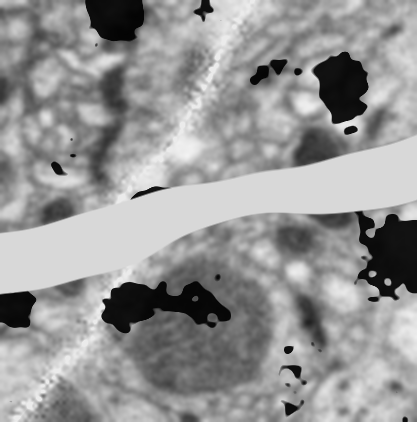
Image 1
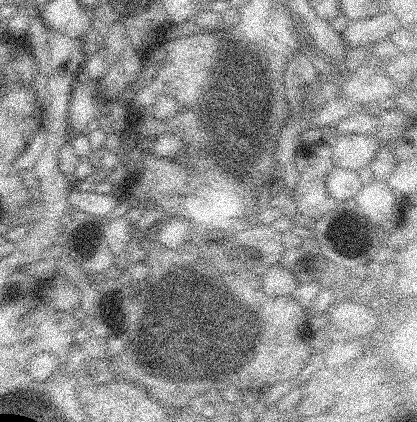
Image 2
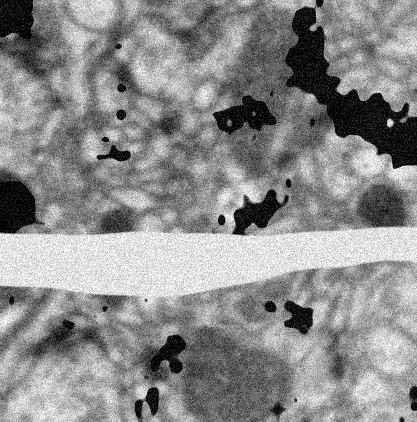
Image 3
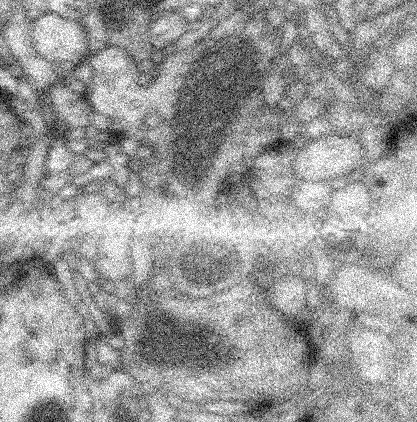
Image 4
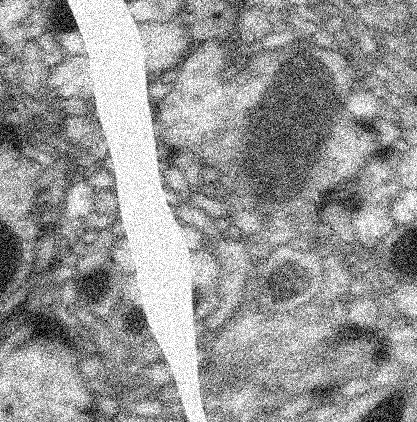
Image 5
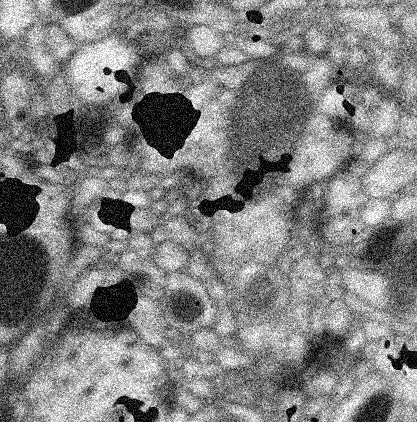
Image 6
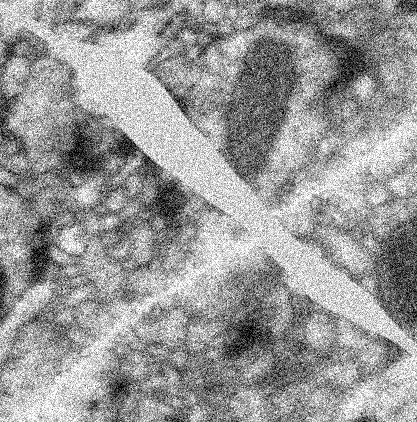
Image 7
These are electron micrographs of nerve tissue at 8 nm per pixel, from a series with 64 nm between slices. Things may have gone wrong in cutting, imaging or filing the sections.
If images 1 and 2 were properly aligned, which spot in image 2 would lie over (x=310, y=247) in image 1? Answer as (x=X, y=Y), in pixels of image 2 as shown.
(x=321, y=274)

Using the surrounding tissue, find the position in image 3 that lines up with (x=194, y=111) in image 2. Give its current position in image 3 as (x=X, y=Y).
(x=230, y=91)

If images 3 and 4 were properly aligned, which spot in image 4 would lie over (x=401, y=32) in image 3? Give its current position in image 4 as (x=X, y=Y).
(x=362, y=61)

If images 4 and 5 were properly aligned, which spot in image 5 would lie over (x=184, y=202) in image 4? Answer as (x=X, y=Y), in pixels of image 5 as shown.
(x=281, y=216)

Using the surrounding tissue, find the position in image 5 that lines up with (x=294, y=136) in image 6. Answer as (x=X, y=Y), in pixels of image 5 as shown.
(x=317, y=139)

